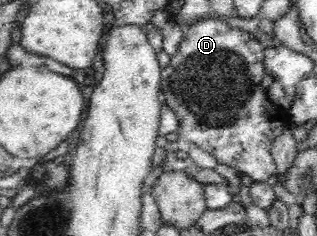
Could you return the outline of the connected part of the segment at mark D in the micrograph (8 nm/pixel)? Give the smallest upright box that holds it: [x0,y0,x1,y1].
[161,17,290,182]

